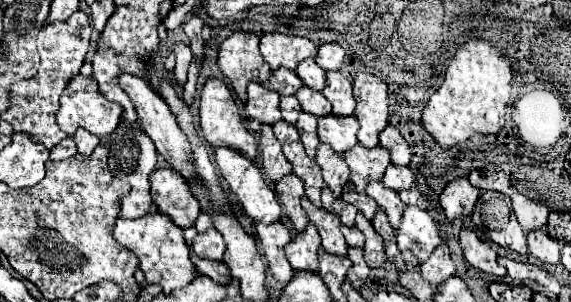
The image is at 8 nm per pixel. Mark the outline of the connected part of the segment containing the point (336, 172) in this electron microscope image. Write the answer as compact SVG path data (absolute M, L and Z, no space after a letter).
M320 143L318 153L316 153L316 163L322 167L322 175L326 185L332 189L336 197L342 195L344 185L348 183L348 165L346 161L334 153L334 149L326 143Z

